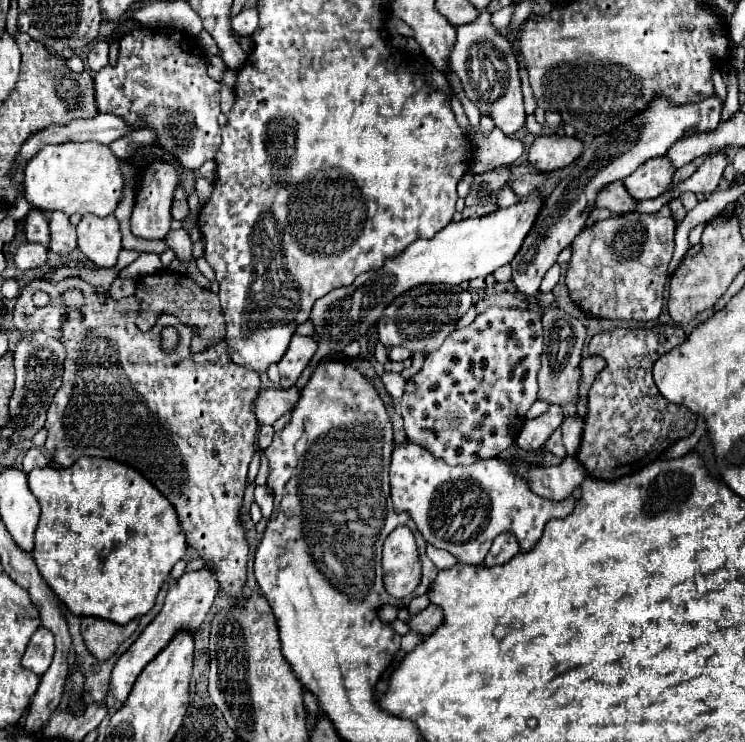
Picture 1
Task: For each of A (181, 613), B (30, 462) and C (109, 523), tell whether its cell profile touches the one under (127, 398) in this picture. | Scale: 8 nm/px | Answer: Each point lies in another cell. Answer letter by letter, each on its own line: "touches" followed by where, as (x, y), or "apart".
A: touches (214, 575)
B: touches (52, 458)
C: touches (146, 479)

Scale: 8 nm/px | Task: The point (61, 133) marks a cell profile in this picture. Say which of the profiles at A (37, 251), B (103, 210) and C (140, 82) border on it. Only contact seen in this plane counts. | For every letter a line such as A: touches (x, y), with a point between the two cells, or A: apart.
A: apart
B: touches (65, 142)
C: touches (118, 117)

